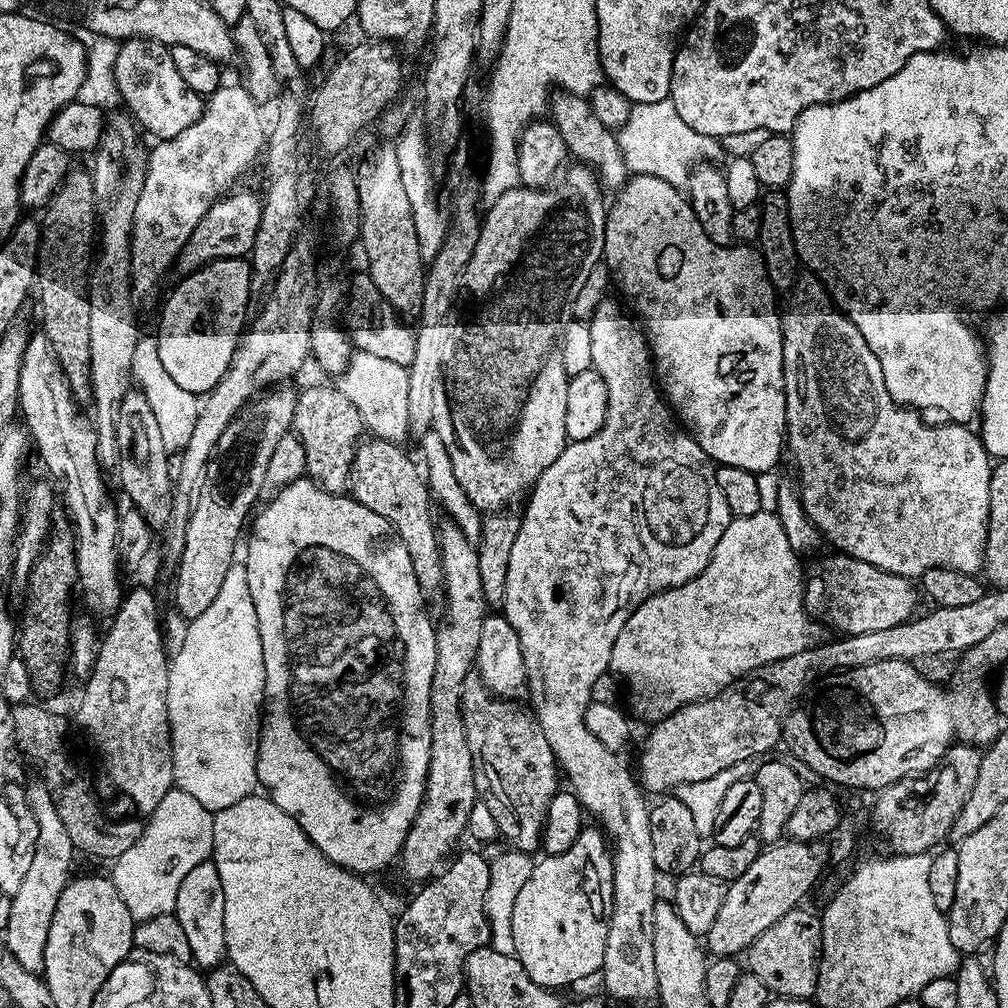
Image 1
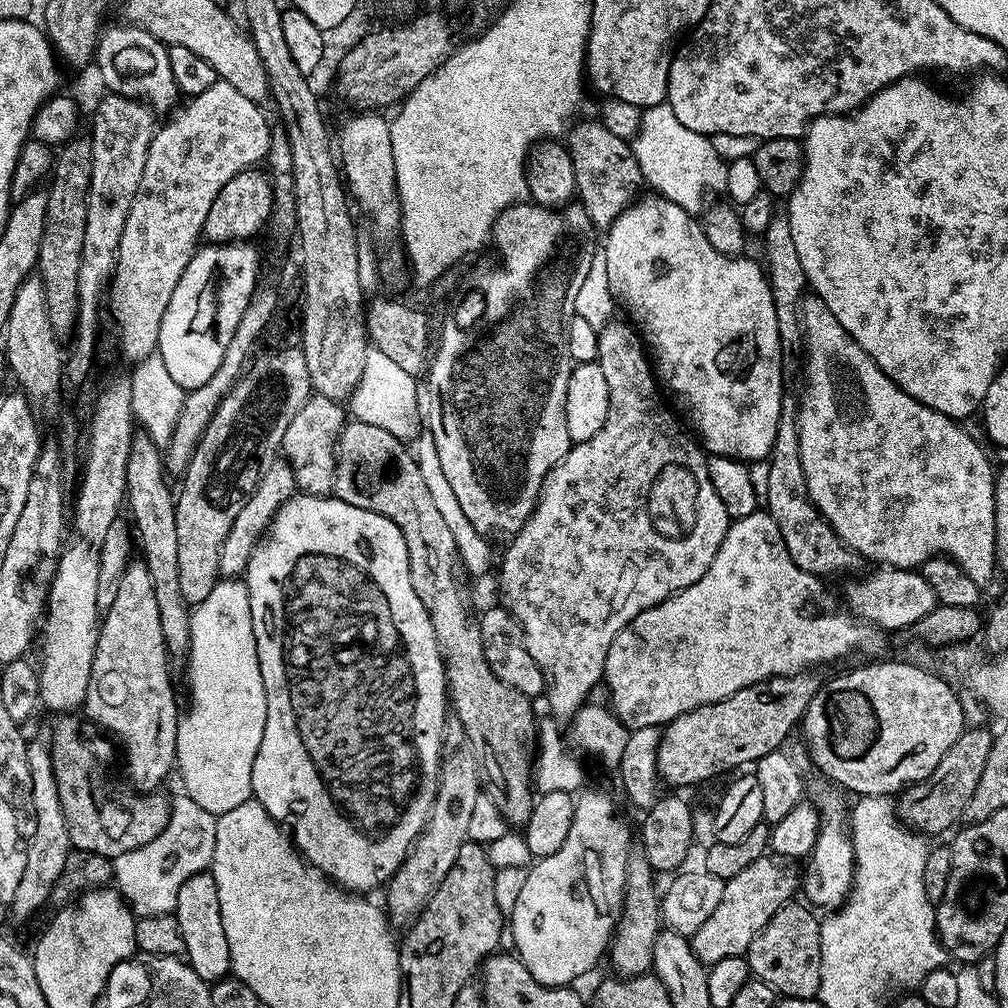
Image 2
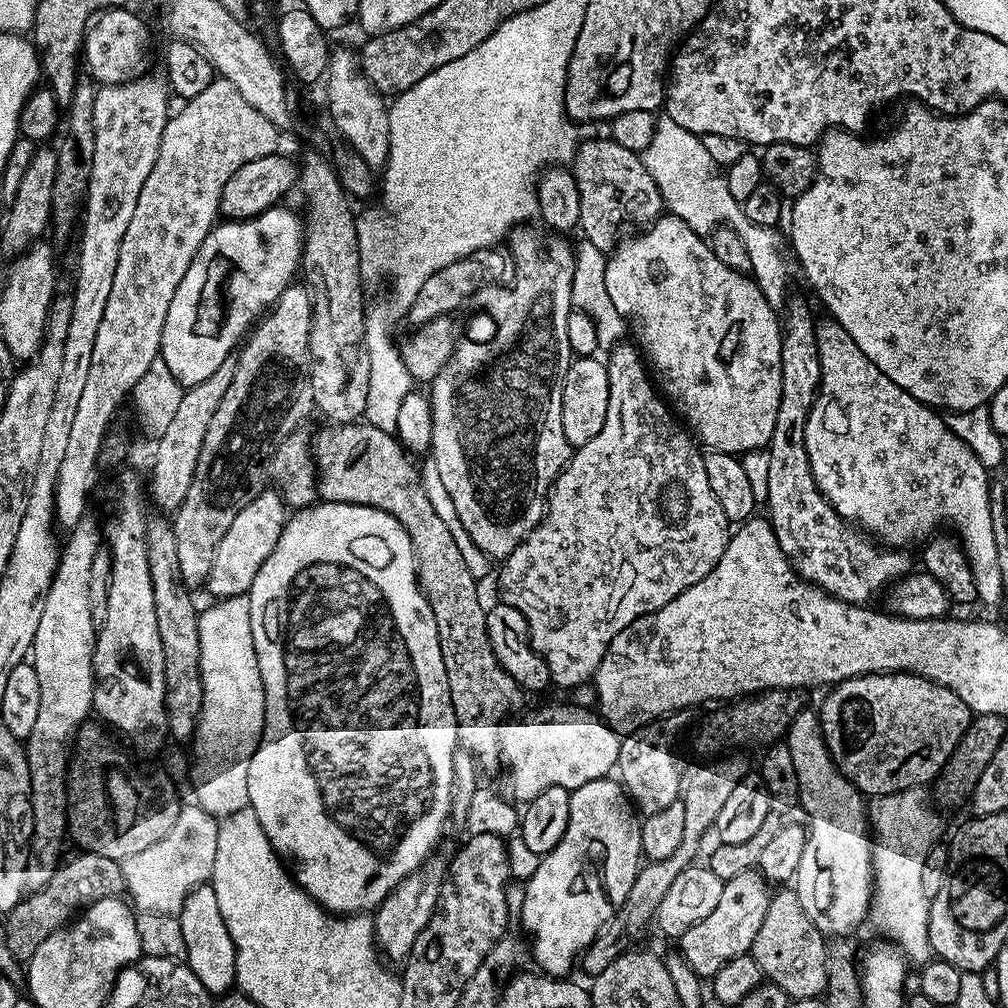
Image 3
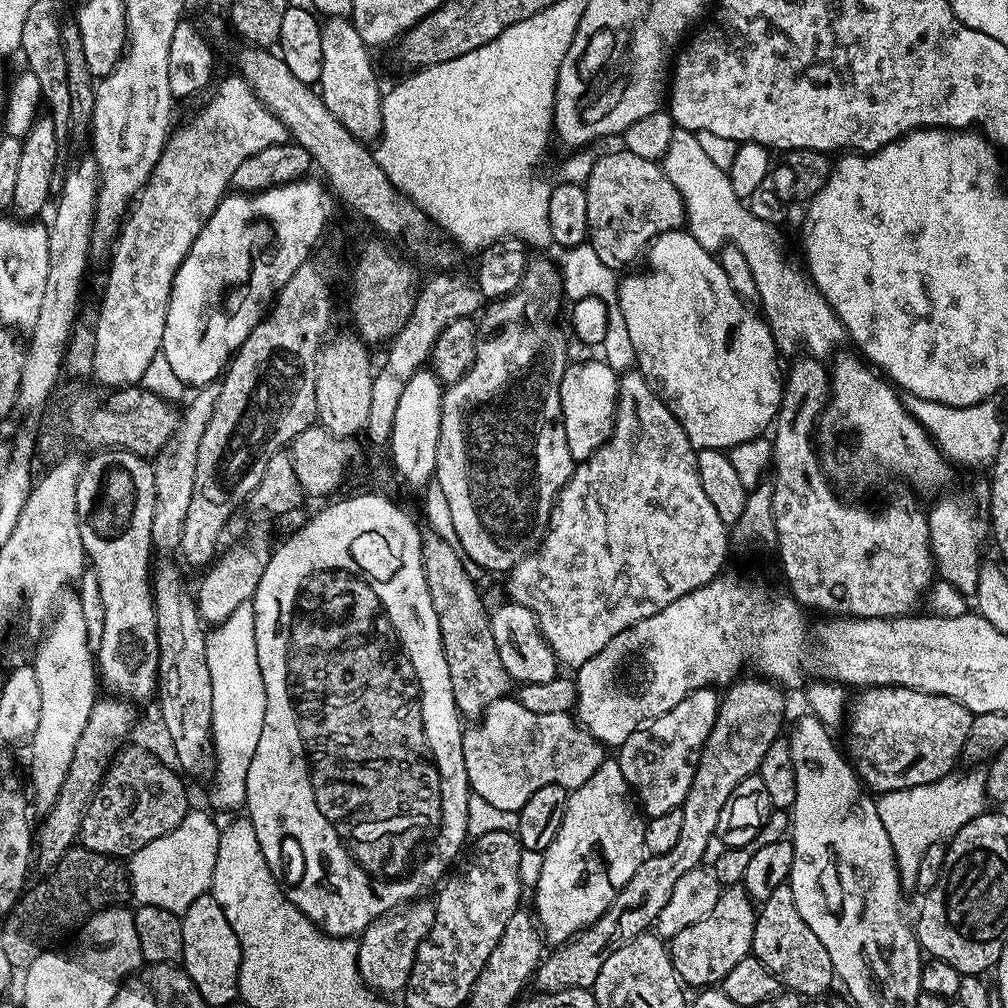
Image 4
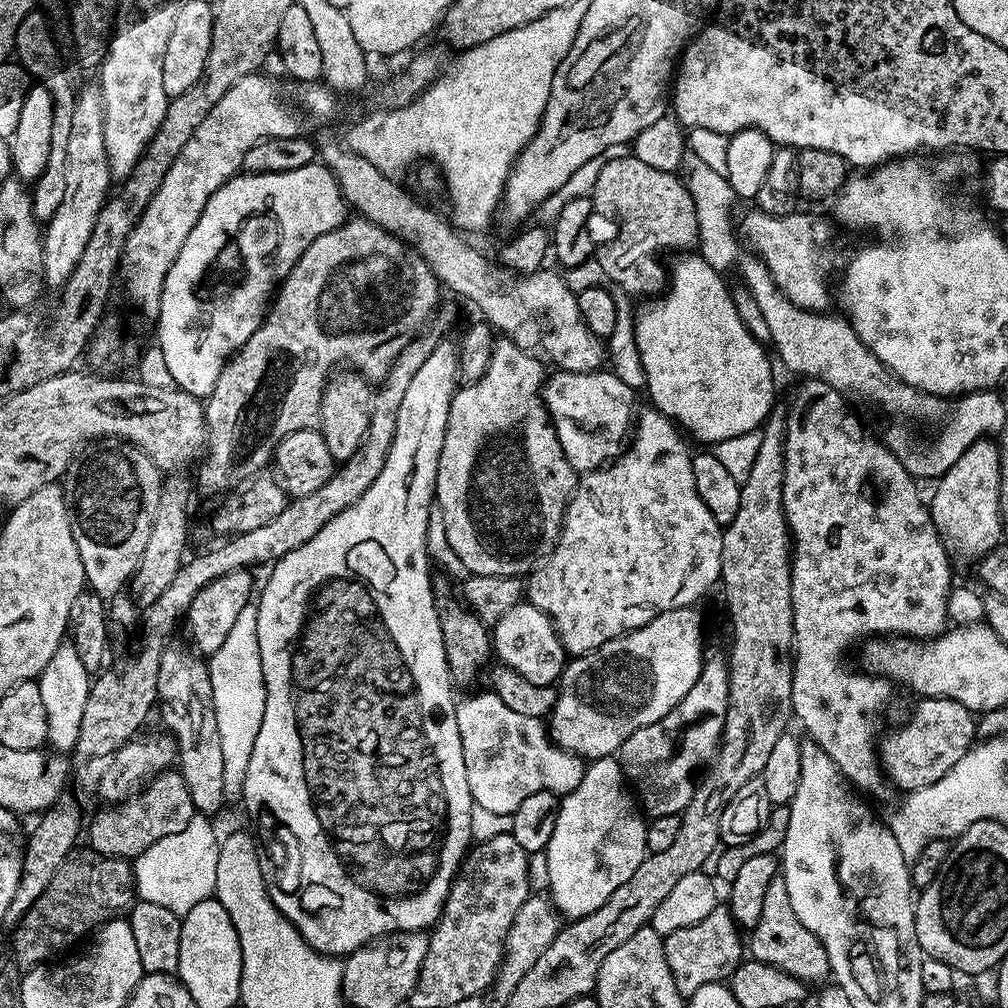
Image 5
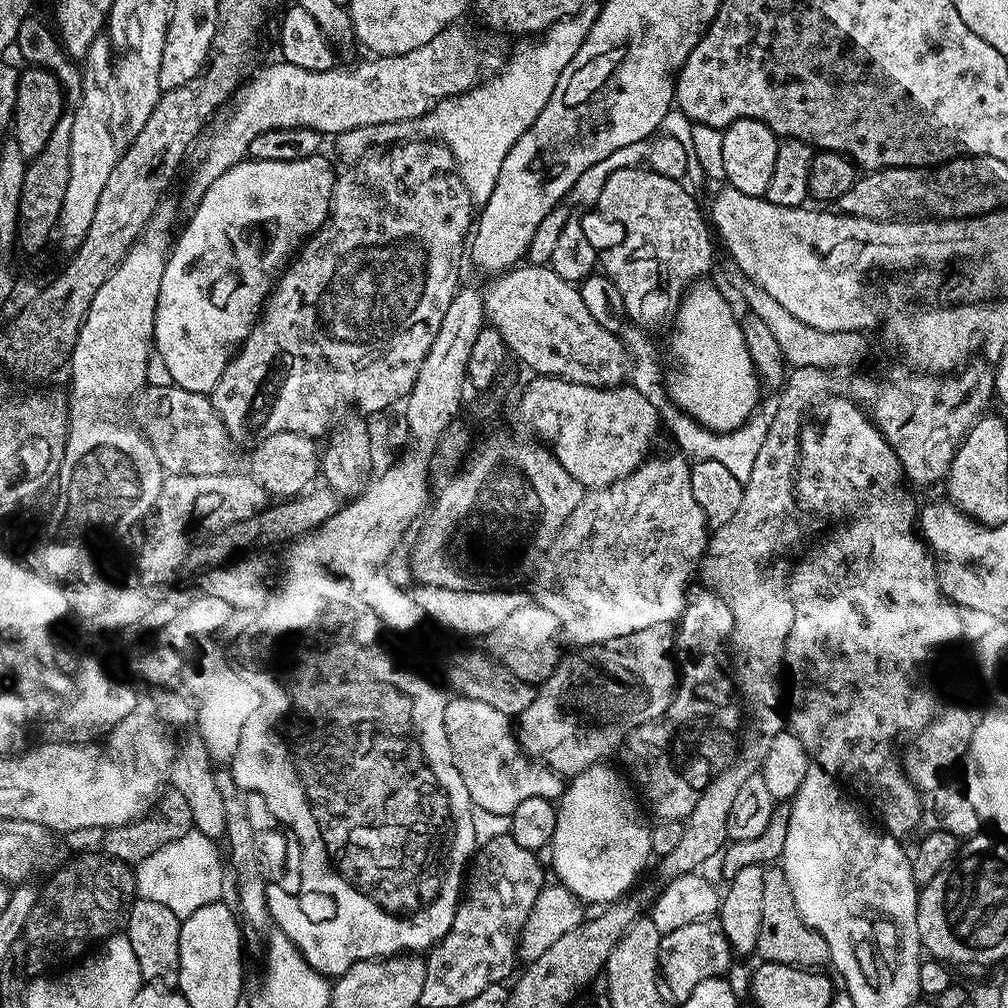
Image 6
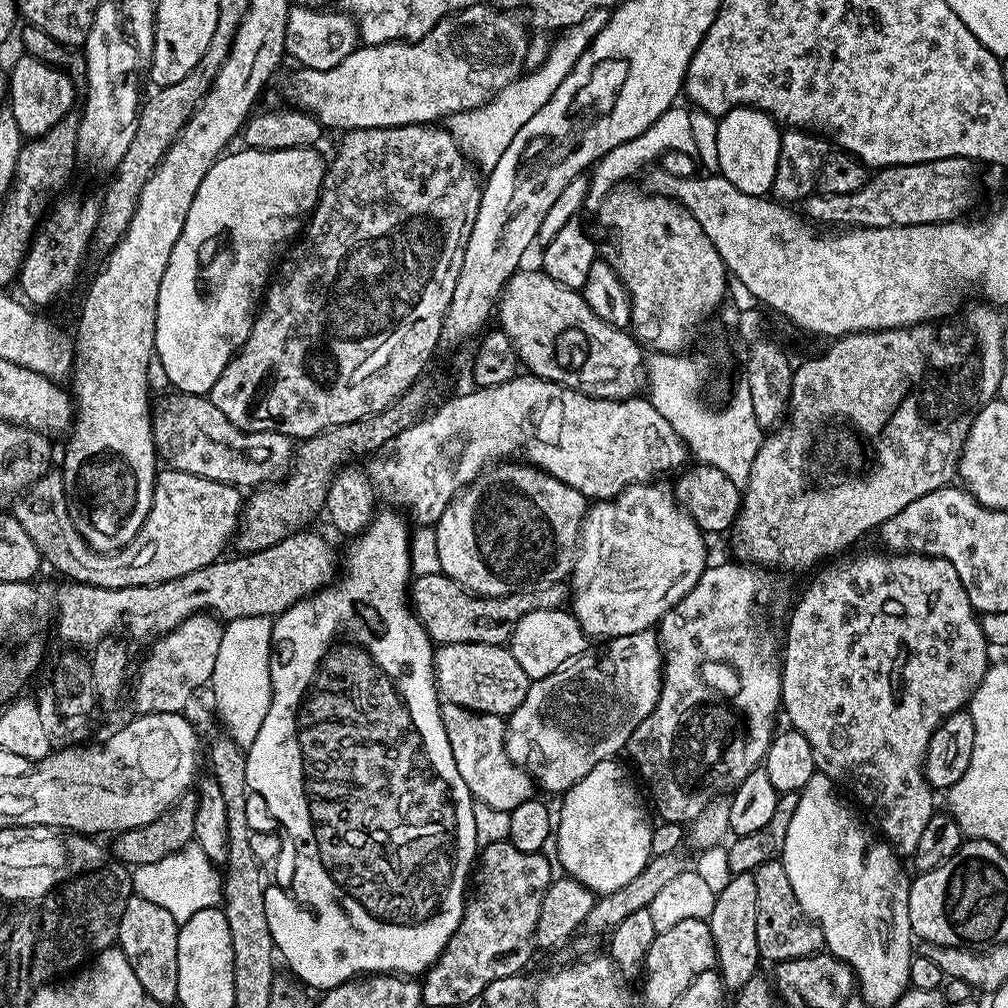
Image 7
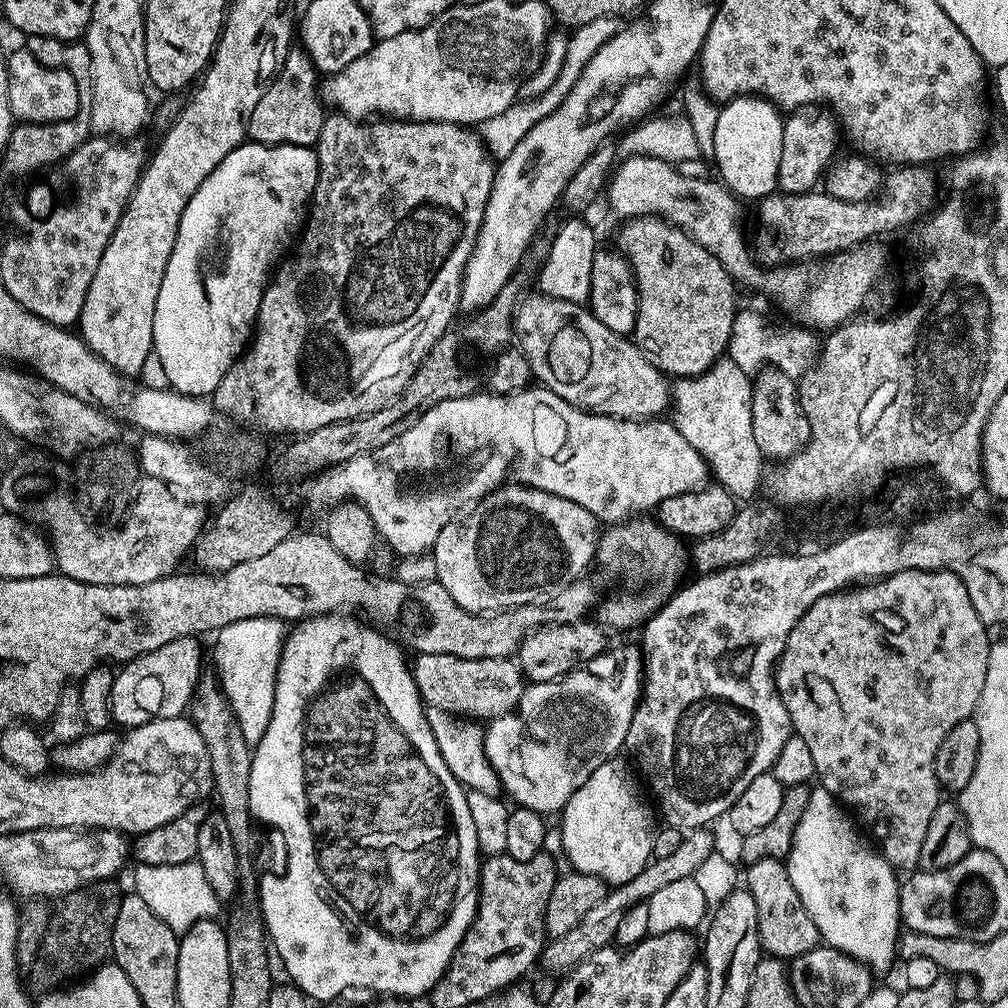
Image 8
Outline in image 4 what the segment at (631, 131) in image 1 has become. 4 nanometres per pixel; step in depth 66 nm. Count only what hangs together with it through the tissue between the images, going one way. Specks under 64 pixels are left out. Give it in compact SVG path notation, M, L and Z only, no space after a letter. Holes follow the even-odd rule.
M676 130L663 154L662 167L666 178L674 182L674 190L678 190L682 198L686 230L696 239L698 246L716 254L724 245L733 244L746 254L746 262L750 262L754 283L758 286L758 308L768 323L777 349L781 353L805 352L817 358L831 357L837 351L835 348L846 340L836 311L828 305L811 279L784 257L781 229L775 224L762 222L762 218L754 218L742 197L734 194L727 171L714 166L713 160L702 151L696 133Z

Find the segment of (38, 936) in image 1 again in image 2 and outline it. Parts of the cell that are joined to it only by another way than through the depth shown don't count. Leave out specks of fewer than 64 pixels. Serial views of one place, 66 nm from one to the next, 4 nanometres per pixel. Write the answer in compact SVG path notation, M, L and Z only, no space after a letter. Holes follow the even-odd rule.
M34 738L28 740L26 762L30 762L30 782L32 783L32 809L36 812L34 834L28 839L26 854L26 870L22 870L22 882L18 882L18 890L14 890L14 898L10 902L13 917L28 920L40 907L51 901L52 891L66 866L68 853L73 851L72 843L66 830L66 818L62 818L62 806L58 800L58 782L52 769L52 753L49 745Z

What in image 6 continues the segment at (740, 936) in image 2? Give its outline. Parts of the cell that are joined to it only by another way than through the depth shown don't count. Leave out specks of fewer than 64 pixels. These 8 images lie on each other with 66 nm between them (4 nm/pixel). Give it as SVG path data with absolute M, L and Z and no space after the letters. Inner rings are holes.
M709 918L690 922L678 930L663 933L660 938L658 959L660 959L660 974L666 985L667 995L673 1001L679 1002L694 994L694 986L699 986L710 978L723 977L724 971L731 966L732 960L734 961L734 953L719 919Z

